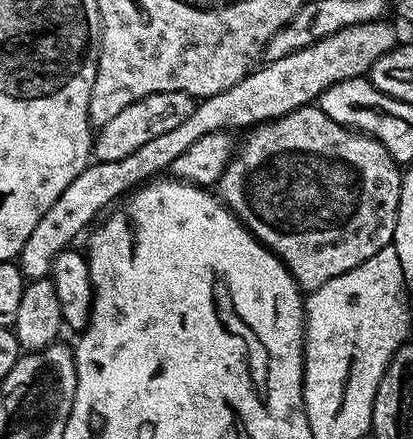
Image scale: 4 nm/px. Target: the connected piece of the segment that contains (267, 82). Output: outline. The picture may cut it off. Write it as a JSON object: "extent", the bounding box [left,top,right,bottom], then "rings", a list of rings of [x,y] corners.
{"extent":[17,19,397,281],"rings":[[[382,19],[361,22],[357,26],[345,26],[343,30],[337,30],[335,34],[313,42],[313,46],[305,46],[305,50],[285,54],[285,58],[266,61],[262,66],[248,72],[245,78],[241,78],[241,82],[229,86],[229,90],[202,97],[189,118],[181,122],[181,126],[173,126],[173,130],[166,134],[149,138],[149,142],[133,150],[133,154],[125,154],[125,158],[117,158],[117,162],[88,163],[87,168],[81,170],[81,174],[77,174],[77,178],[73,178],[69,186],[65,186],[61,198],[57,198],[57,202],[53,202],[53,206],[45,210],[41,222],[33,226],[29,242],[25,242],[25,246],[19,251],[17,263],[23,271],[24,281],[48,279],[55,255],[74,245],[71,243],[83,231],[88,231],[87,223],[102,208],[110,209],[124,194],[166,173],[181,155],[181,150],[193,146],[197,138],[205,138],[205,134],[214,132],[227,132],[231,128],[247,130],[257,124],[266,124],[268,120],[276,120],[278,116],[308,107],[312,102],[318,101],[322,92],[329,90],[329,86],[337,82],[345,82],[358,76],[366,77],[377,58],[389,54],[389,50],[397,46],[395,28],[387,23],[386,19]]]}

